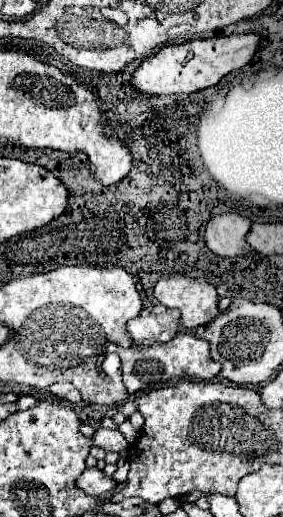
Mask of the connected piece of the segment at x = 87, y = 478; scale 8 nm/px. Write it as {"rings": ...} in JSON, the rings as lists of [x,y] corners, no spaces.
{"rings":[[[86,468],[80,474],[80,478],[76,480],[76,484],[78,484],[80,490],[84,490],[90,496],[102,496],[104,492],[108,492],[108,490],[112,490],[116,486],[116,482],[112,478],[108,478],[98,468]]]}

